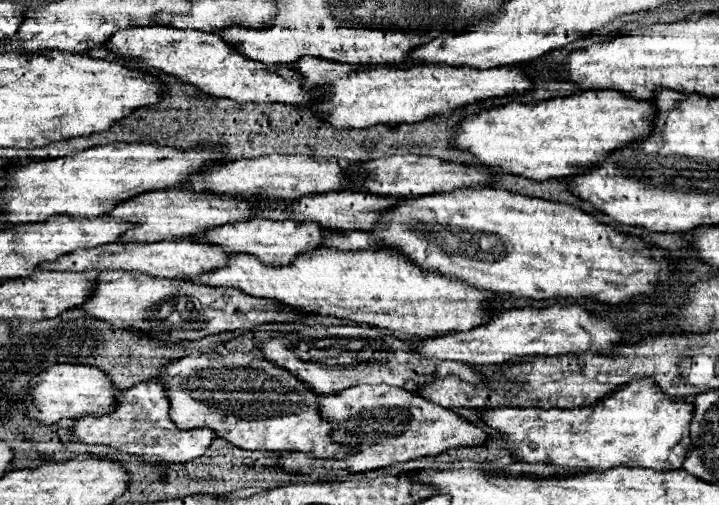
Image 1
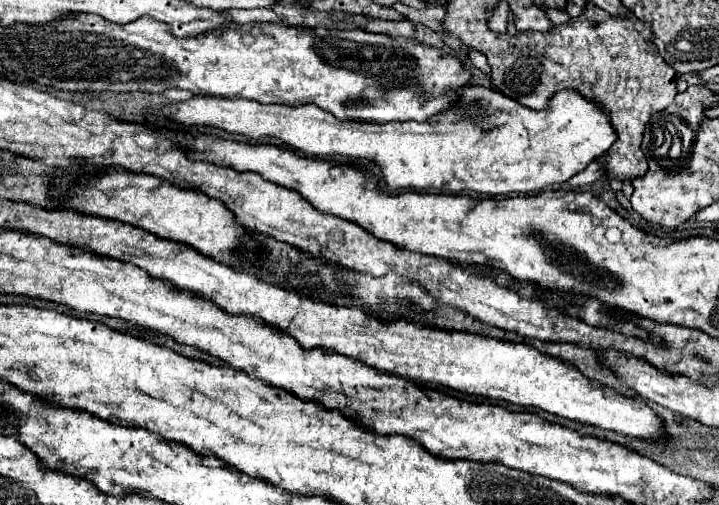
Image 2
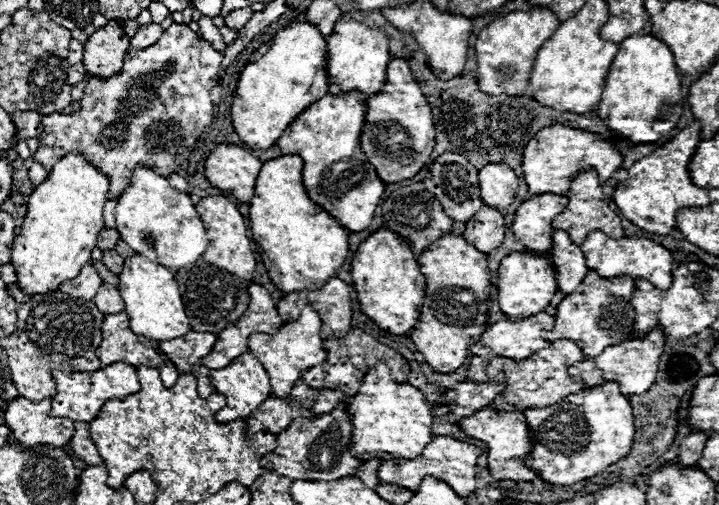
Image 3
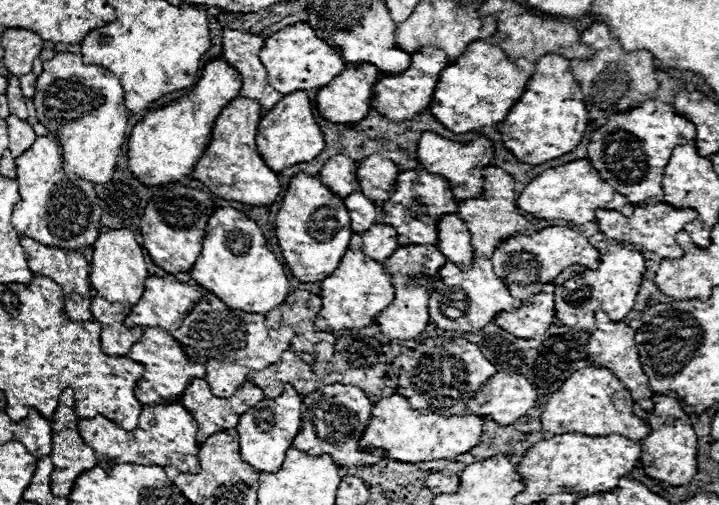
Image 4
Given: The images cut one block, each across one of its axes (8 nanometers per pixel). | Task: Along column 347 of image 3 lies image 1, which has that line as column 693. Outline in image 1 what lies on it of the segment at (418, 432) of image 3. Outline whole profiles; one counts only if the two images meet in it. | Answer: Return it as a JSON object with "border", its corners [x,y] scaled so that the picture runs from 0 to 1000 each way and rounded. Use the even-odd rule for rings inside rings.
{"border":[[[882,752],[868,768],[857,772],[846,788],[829,796],[829,804],[812,808],[679,808],[668,812],[668,832],[698,859],[704,887],[715,915],[757,915],[782,927],[848,927],[848,923],[898,923],[910,931],[940,931],[949,927],[951,903],[960,891],[960,832],[962,832],[962,792],[937,796],[932,784],[921,780],[907,752]]]}

